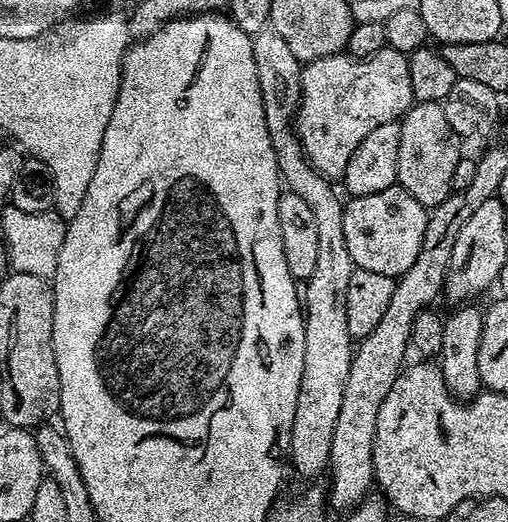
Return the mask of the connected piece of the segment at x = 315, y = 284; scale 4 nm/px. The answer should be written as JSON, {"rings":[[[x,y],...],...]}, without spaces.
{"rings":[[[267,30],[256,34],[252,38],[252,58],[256,61],[256,82],[260,82],[260,94],[264,102],[264,122],[268,122],[268,138],[272,142],[272,146],[276,150],[276,158],[278,159],[278,171],[281,179],[284,181],[285,187],[289,191],[295,192],[300,198],[304,198],[304,203],[312,209],[312,214],[316,221],[317,227],[317,261],[316,267],[312,269],[312,278],[305,281],[304,284],[304,370],[300,378],[300,390],[296,398],[296,414],[292,418],[292,434],[290,435],[290,451],[288,453],[288,464],[294,467],[294,472],[298,476],[303,476],[306,482],[314,482],[318,475],[325,473],[330,467],[330,451],[332,450],[332,434],[336,426],[336,417],[340,415],[340,401],[344,398],[344,382],[348,382],[348,370],[350,369],[350,358],[352,355],[352,338],[348,334],[348,314],[346,313],[346,295],[348,294],[348,281],[351,280],[354,273],[354,263],[352,262],[352,254],[348,254],[348,242],[344,238],[344,207],[343,201],[338,201],[338,196],[334,193],[335,185],[326,177],[322,176],[310,164],[310,160],[306,157],[306,151],[302,149],[302,143],[298,141],[298,130],[296,127],[296,117],[298,115],[298,107],[302,101],[302,70],[304,67],[303,61],[296,58],[296,54],[292,54],[292,50],[288,47],[288,42],[284,42],[284,38],[280,38],[280,34],[276,34],[272,30]]]}

